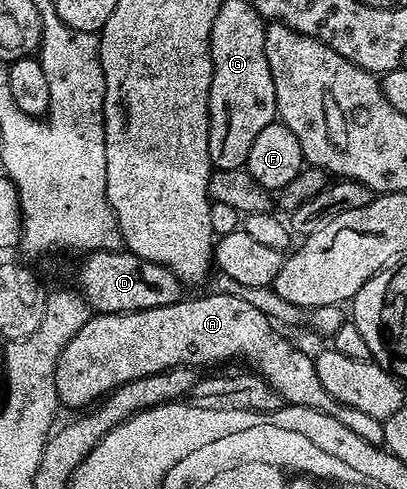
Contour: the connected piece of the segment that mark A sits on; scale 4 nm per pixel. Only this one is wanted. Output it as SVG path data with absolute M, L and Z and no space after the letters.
M209 291L206 297L197 297L194 301L182 299L176 301L174 305L164 305L134 313L99 313L90 316L89 322L79 330L75 339L71 339L71 343L67 343L67 347L63 347L59 355L59 363L55 367L57 400L64 408L66 405L69 409L77 409L73 411L81 411L131 379L139 379L143 375L152 373L162 373L163 370L176 365L190 367L221 365L224 361L233 361L238 357L239 360L246 361L249 364L246 366L255 371L257 376L289 405L305 407L317 415L320 413L331 415L331 419L339 419L339 423L343 423L347 431L359 435L359 439L365 439L372 445L384 446L384 420L366 415L361 409L347 407L343 401L336 401L327 391L327 387L323 387L321 377L315 371L314 358L308 357L299 346L292 345L287 338L280 337L273 327L275 328L274 322L246 300L216 291Z

